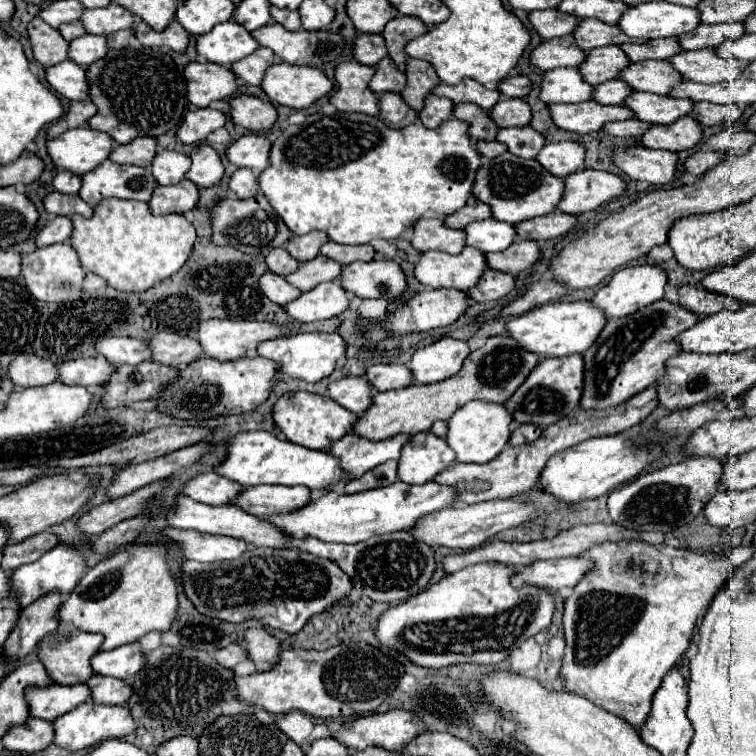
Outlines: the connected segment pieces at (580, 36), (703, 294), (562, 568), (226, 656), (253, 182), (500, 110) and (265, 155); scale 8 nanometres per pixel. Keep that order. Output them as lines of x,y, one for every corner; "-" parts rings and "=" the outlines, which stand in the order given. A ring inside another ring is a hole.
582,19
578,29
574,31
574,37
576,37
576,45
580,45
580,49
584,49
584,51
590,51
596,47
606,47
606,45
639,43
637,39
622,33
620,27
602,23
598,19
=
686,285
686,287
680,287
680,305
692,313
696,313
698,317
708,317
712,313
718,313
718,311
736,311
742,307
740,301
734,301
726,295
718,295
718,293
710,293
710,291
704,291
702,287
692,287
692,285
=
582,557
534,561
512,575
512,587
536,585
540,589
560,591
564,587
574,587
590,567
592,563
=
232,643
232,645
224,647
224,649
218,649
214,653
214,659
216,659
218,665
224,665
224,667
232,669
236,663
240,663
242,659
246,659
246,651
238,643
=
236,169
234,175
230,177
228,187
230,187
232,195
236,195
238,199
248,199
248,197
254,197
260,193
258,177
250,169
=
500,99
490,111
500,127
524,127
530,123
530,115
532,109
524,99
=
244,135
228,147
226,155
236,167
250,167
260,173
270,165
270,147
272,141
264,135

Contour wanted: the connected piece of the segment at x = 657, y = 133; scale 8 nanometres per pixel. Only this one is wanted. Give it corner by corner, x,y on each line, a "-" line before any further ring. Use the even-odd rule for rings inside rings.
682,117
672,125
654,125
642,135
642,145
650,149
684,151
692,149
702,139
702,125
692,117

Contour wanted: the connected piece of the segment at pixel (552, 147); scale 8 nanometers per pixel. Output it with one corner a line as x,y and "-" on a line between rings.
560,141
548,143
536,155
536,161
542,163
544,169
558,177
568,177
572,171
584,169
584,147
574,141

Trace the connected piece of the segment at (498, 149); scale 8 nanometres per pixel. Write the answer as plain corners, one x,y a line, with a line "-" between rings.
476,141
476,149
480,151
482,157
492,159
492,157
498,157
500,153
504,153
506,145
500,141

